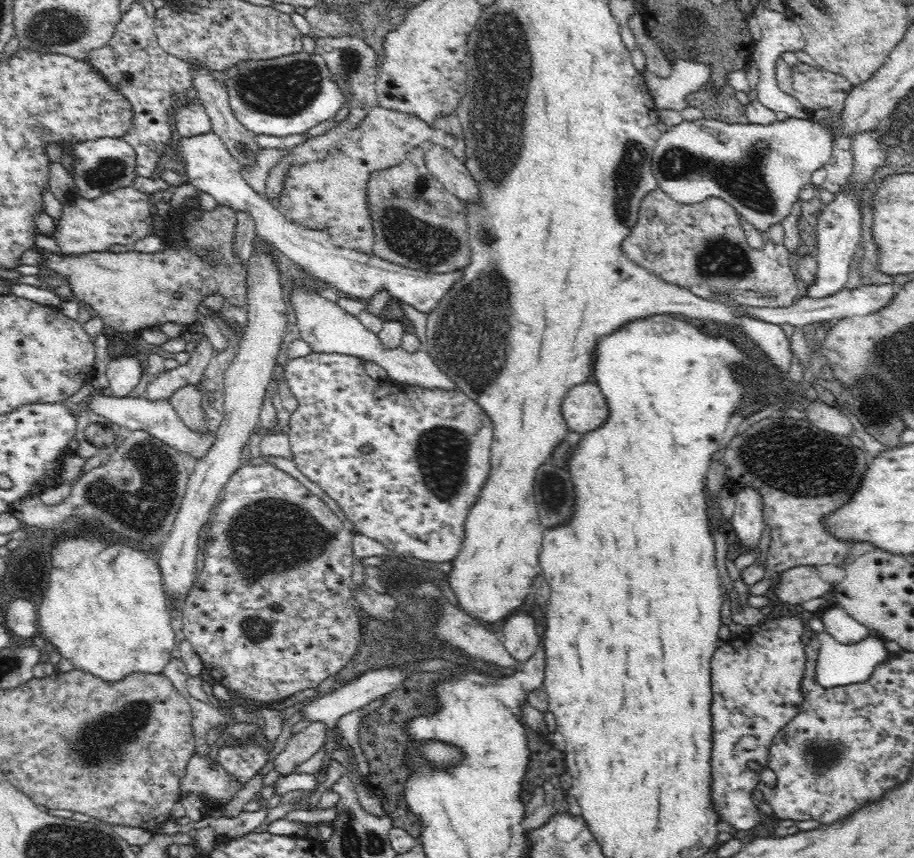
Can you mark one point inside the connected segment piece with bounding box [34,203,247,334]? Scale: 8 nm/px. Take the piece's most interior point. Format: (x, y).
(130, 291)

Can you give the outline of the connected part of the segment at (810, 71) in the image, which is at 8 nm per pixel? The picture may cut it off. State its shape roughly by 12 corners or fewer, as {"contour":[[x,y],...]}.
{"contour":[[806,63],[791,66],[793,98],[815,115],[841,114],[854,86]]}

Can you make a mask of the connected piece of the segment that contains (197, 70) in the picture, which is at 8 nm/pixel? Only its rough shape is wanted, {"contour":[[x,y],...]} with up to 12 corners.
{"contour":[[192,64],[192,97],[243,168],[256,162],[252,132],[236,118],[225,83]]}

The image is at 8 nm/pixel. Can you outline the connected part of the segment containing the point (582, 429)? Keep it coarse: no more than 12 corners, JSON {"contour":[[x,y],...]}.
{"contour":[[569,387],[561,401],[568,429],[582,436],[608,419],[600,387]]}

